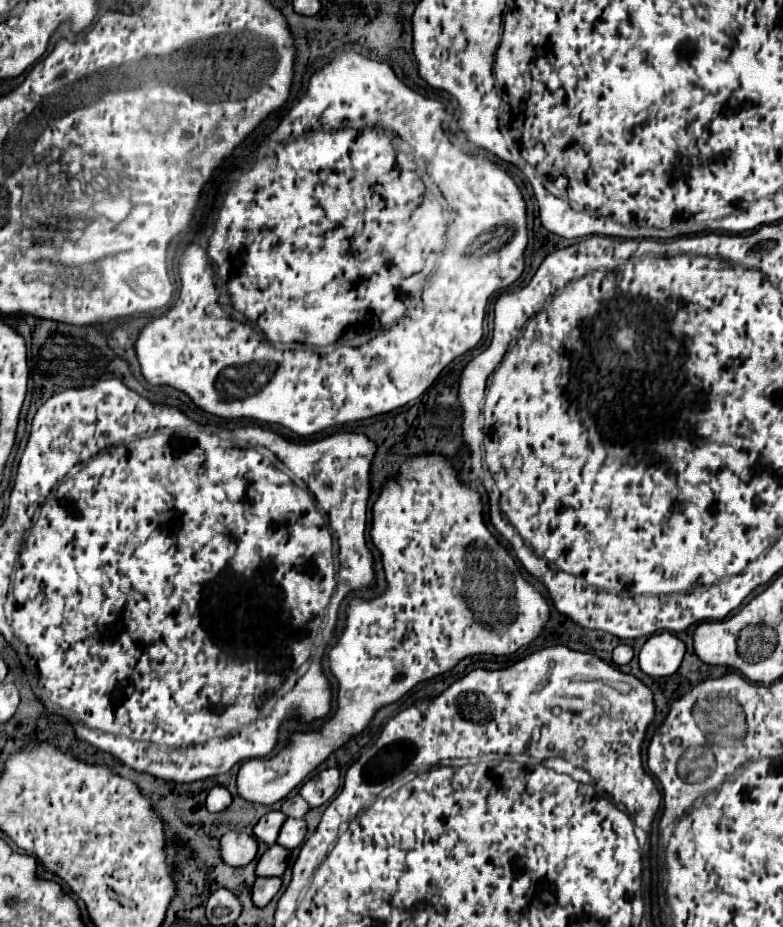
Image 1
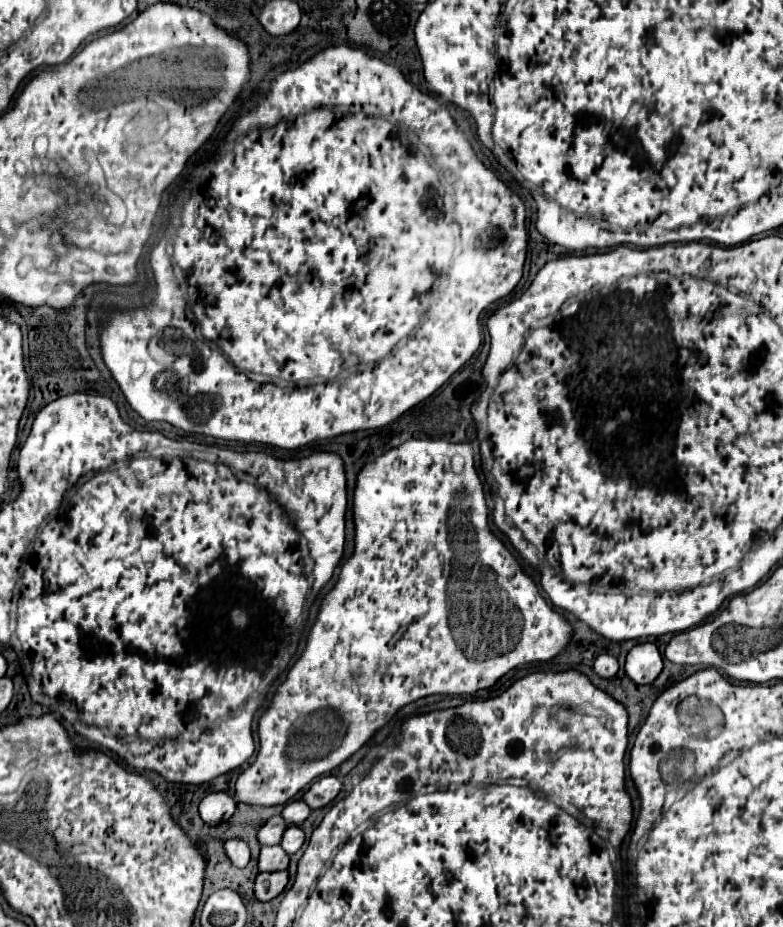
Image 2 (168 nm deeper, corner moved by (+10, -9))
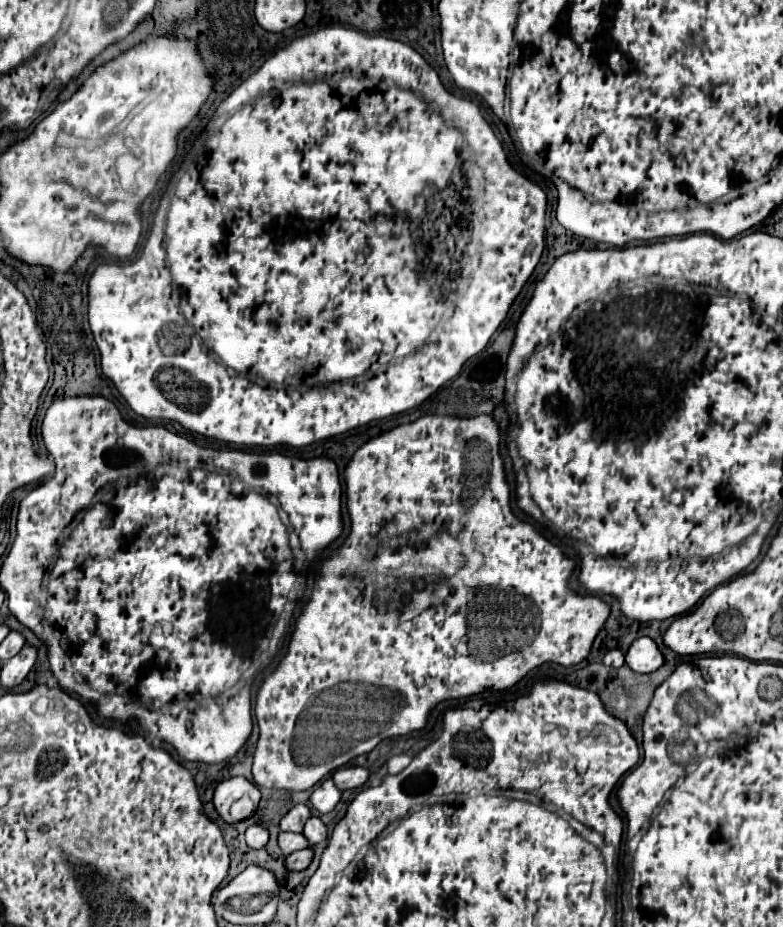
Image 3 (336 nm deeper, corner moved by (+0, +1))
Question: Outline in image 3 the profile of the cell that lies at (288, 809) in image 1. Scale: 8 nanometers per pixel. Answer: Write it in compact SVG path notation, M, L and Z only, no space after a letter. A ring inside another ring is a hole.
M324 779L316 789L314 793L310 795L310 805L318 811L318 813L328 813L336 807L336 803L340 801L340 791L336 789L334 781Z

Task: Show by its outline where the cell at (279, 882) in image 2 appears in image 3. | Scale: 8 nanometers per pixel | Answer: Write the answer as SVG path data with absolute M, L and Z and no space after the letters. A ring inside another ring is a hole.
M302 849L302 851L296 851L292 855L286 857L284 865L286 865L286 871L304 871L312 861L312 851L310 849Z

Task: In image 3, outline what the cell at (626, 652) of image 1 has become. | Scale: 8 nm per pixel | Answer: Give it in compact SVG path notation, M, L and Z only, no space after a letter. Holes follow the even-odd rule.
M610 649L610 651L604 655L604 665L614 667L614 669L622 667L622 665L624 665L624 653L622 653L620 649Z

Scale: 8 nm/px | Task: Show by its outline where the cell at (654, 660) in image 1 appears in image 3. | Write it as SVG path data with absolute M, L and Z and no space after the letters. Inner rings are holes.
M640 637L630 645L626 653L626 663L636 673L654 673L656 669L662 667L664 655L660 653L654 639Z

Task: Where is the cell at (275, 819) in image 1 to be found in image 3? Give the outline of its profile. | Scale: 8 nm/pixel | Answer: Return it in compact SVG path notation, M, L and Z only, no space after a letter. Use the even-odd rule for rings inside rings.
M296 805L292 807L282 819L280 819L280 831L296 831L302 833L306 819L310 817L310 807L308 805Z

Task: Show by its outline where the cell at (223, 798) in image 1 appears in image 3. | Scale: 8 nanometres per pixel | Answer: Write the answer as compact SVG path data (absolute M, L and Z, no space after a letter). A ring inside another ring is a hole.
M232 777L232 779L222 781L216 787L212 801L214 801L218 815L226 823L238 823L256 811L258 803L260 803L260 791L248 779ZM234 807L240 807L240 811L232 813Z

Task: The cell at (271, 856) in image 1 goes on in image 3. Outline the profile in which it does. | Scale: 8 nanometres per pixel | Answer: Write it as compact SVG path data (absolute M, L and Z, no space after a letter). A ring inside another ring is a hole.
M280 833L278 835L278 847L282 851L282 855L290 855L294 851L306 849L310 843L306 841L306 837L302 833Z

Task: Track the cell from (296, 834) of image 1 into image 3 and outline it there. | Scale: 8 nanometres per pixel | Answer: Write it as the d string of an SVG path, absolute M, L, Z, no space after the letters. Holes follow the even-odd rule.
M310 817L310 821L306 821L302 835L306 835L308 843L320 843L326 839L326 825L318 819L318 817Z

